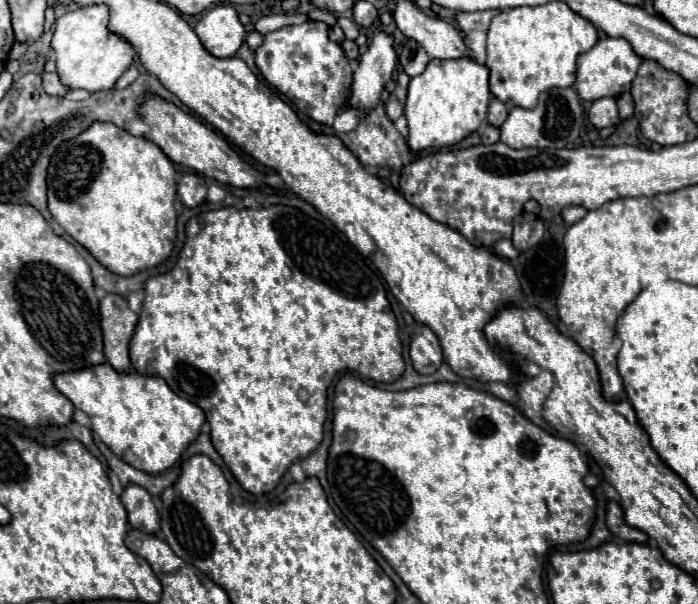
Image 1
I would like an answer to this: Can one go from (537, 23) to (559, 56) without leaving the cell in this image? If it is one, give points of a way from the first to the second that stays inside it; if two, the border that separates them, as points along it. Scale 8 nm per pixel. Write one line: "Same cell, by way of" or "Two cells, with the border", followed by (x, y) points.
Same cell, by way of (555, 52)

